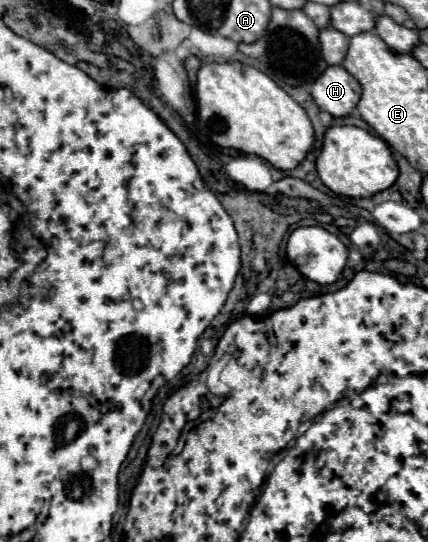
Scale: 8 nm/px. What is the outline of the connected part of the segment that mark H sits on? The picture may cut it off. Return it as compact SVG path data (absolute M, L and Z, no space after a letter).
M340 64L328 66L312 84L312 98L320 110L334 118L346 116L354 110L360 98L360 84Z

